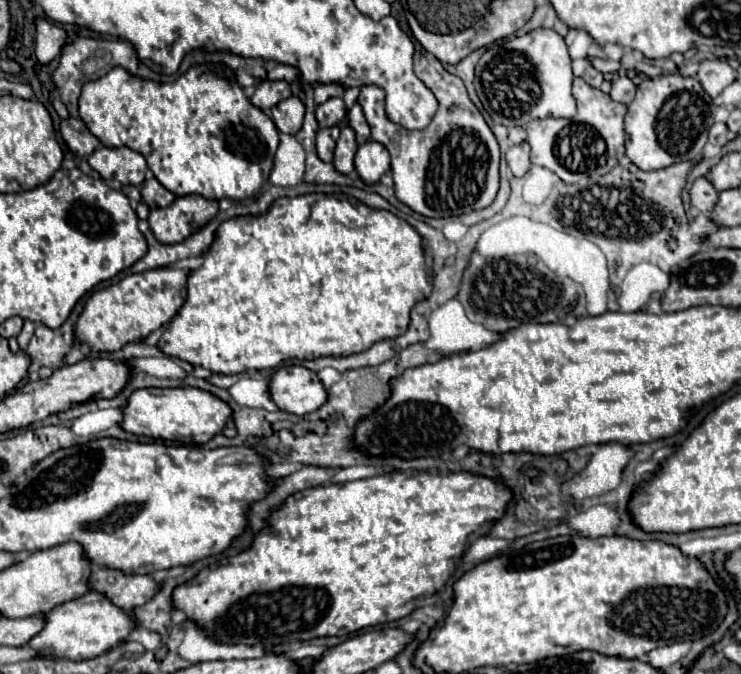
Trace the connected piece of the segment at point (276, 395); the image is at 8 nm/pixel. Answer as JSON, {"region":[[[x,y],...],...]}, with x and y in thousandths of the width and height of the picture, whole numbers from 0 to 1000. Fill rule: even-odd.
{"region":[[[387,543],[366,558],[366,591],[382,611],[409,617],[430,608],[444,588],[425,552]]]}

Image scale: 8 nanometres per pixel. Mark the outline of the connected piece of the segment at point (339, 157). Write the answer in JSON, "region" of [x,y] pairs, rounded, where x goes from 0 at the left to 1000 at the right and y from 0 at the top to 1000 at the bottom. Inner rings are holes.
{"region":[[[463,190],[460,202],[455,208],[455,220],[452,220],[452,234],[449,234],[449,246],[455,255],[460,258],[474,258],[476,255],[476,234],[482,226],[482,211],[479,211],[479,199],[474,196],[474,190]]]}

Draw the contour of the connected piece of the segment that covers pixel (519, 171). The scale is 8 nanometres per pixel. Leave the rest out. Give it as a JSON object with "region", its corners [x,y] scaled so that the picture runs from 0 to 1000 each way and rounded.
{"region":[[[698,214],[692,220],[684,223],[684,243],[690,249],[690,255],[703,264],[711,258],[711,252],[717,249],[717,237],[714,237],[714,214]]]}

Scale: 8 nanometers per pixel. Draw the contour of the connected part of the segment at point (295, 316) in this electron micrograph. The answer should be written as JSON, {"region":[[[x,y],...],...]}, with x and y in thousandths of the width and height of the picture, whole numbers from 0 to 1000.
{"region":[[[409,288],[398,294],[377,294],[368,300],[360,318],[344,323],[314,323],[296,335],[293,353],[282,374],[274,380],[277,389],[269,401],[260,401],[252,418],[252,445],[242,466],[231,475],[228,490],[212,507],[225,528],[239,528],[260,543],[285,546],[293,555],[323,555],[333,549],[366,549],[385,534],[425,534],[436,528],[474,528],[493,522],[511,504],[541,499],[555,481],[555,460],[563,448],[582,439],[584,404],[576,398],[571,353],[565,344],[522,312],[506,312],[466,288]]]}

